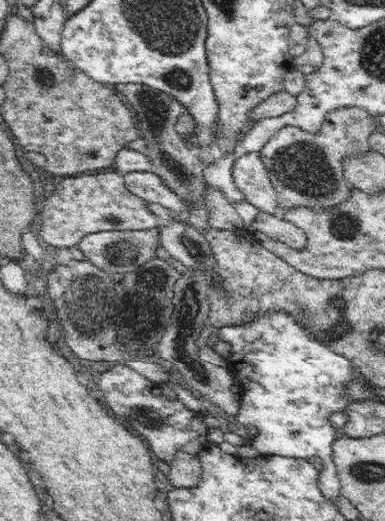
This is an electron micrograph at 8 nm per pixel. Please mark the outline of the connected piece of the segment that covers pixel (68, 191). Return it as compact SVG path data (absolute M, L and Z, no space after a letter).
M108 171L107 173L99 173L97 175L85 173L68 177L60 183L56 183L56 191L54 195L45 200L42 215L42 227L39 234L44 242L49 244L49 248L57 251L61 248L74 248L88 236L88 234L96 234L96 232L110 231L142 231L150 229L158 229L162 223L158 216L150 209L148 202L142 198L132 194L124 183L124 177L121 172Z

